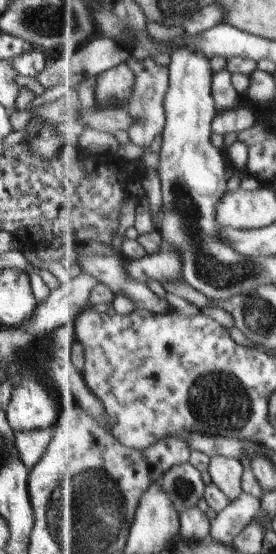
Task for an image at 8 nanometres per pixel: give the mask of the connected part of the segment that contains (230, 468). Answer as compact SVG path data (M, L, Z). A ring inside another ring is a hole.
M217 456L211 459L208 470L213 482L220 488L225 489L234 502L245 493L243 490L243 476L247 468L244 468L244 464L238 458Z

